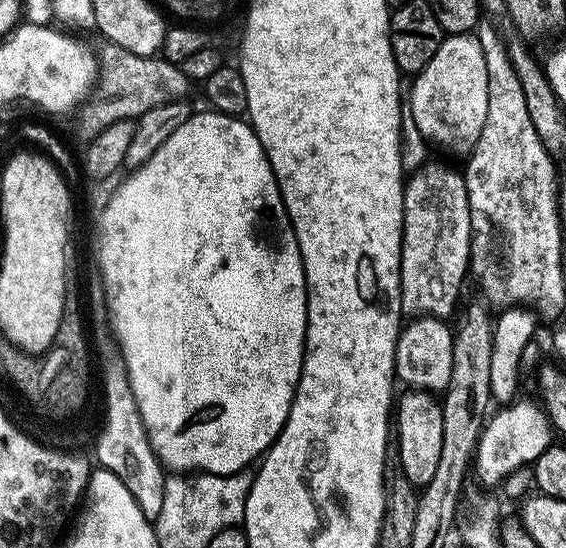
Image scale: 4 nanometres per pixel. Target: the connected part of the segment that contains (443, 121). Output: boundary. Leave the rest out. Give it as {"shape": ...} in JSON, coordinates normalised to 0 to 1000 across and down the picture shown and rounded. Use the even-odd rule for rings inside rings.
{"shape":[[[837,60],[829,62],[800,62],[784,68],[779,88],[772,88],[772,95],[765,95],[765,109],[758,109],[758,117],[751,117],[751,124],[744,133],[731,137],[726,157],[726,186],[723,179],[723,212],[737,226],[737,234],[744,241],[744,248],[763,268],[777,266],[783,274],[792,274],[797,281],[818,281],[816,285],[830,283],[837,274],[843,255],[850,248],[850,234],[857,234],[857,212],[864,204],[864,139],[857,131],[857,95],[850,95],[850,80],[845,68]]]}

